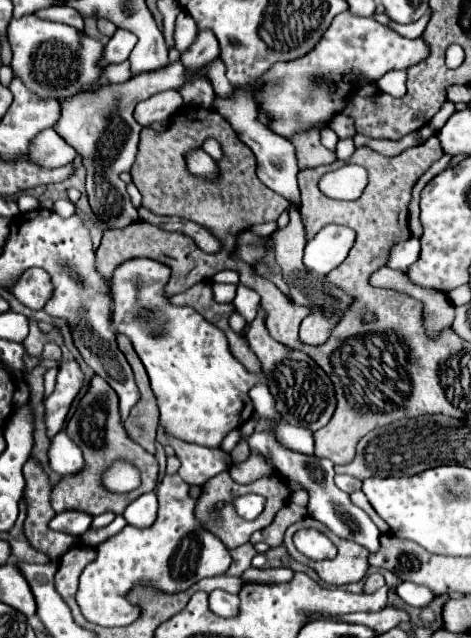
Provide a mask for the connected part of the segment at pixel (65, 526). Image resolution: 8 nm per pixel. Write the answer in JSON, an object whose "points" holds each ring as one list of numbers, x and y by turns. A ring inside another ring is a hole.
{"points":[[66,511,66,513,58,513,48,527,52,531,62,531,62,533,70,533,74,537,82,537,82,533,90,527,92,517,80,511]]}

